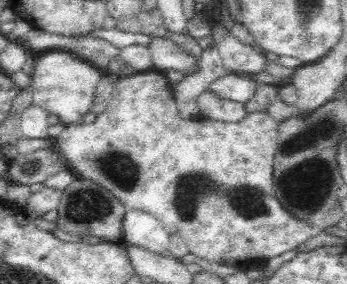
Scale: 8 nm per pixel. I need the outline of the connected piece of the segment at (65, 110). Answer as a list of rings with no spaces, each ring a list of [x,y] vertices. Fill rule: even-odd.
[[[64,49],[47,50],[44,55],[34,60],[34,67],[30,74],[32,102],[49,114],[59,116],[61,125],[82,123],[81,117],[90,111],[99,80],[104,73],[89,60],[80,58],[75,53]]]

